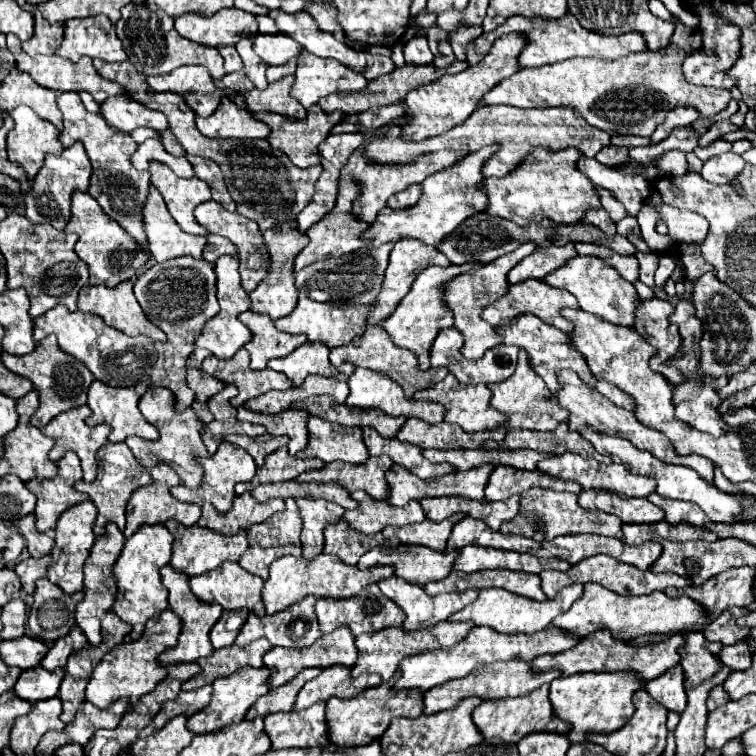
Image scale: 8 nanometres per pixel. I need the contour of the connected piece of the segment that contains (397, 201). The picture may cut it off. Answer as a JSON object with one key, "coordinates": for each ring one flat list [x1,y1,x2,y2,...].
{"coordinates":[[410,185,406,191,400,191,396,195,392,195,388,199,388,207,394,207,394,209,404,209,404,207,412,207,418,203,422,195,422,185]]}

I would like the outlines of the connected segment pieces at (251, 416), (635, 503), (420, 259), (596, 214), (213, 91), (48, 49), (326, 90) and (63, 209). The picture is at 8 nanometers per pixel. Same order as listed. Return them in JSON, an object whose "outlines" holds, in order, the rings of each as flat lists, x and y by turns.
{"outlines":[[[238,407,236,417,242,423,248,421,248,423,264,425,270,435,288,435,290,437,290,443,288,443,290,455,296,455,308,443,308,431,306,431,308,413,302,409,284,409,274,415,262,415,262,413,254,413,244,407]],[[582,491,578,495,578,503,582,509,598,509,604,513,612,513,622,519,622,523,658,523,664,519,664,511,652,505,648,499,624,497,608,491]],[[402,239,402,241,398,241,394,245,392,253,390,253,390,263,388,263,388,269,384,273,382,291,378,293,374,305,372,305,370,313,368,313,368,325,378,325,382,319,386,319,396,309,396,305,404,299,404,295,410,291,416,275,420,271,424,271,428,265,442,265,442,267,446,267,446,265,450,265,450,261,440,251,436,251,434,247,428,247,428,245,424,245,424,243,416,241,416,239]],[[590,209,586,215,584,215,584,221,586,223,592,223,596,225,598,229,602,229,606,235,614,235,616,233,616,225,612,223,612,219,608,217,608,213,604,209]],[[200,65,180,67,160,77,146,77,146,83,152,91,178,93,188,103,188,107,192,107,192,111,200,117,212,115,220,105,222,95,226,95,226,91,214,85,214,79,208,69]],[[34,11,34,19,36,19,36,31,30,41,22,43,22,49,28,55,38,55,38,53,52,55,64,41,64,23,48,23,40,15,40,11]],[[308,51,298,55,298,69,294,77,296,81,290,95,306,109,330,93,352,93,366,89,366,79,360,73,354,73,336,59,308,55]],[[74,143,72,147,64,149,60,155,46,155,42,169,38,171,36,179,32,181,32,189,26,195,26,211,24,215,32,223,50,223,56,229,64,229,70,219,70,195,74,191,88,191,90,181,90,159,82,147,82,143]]]}

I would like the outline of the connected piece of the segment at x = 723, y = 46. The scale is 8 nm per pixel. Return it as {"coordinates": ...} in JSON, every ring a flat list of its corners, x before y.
{"coordinates":[[700,5,696,7,696,15,700,17,700,29,702,29,702,47,698,51,692,51,688,55,688,59,684,59,682,71,688,83,692,85,712,85,712,87,720,87,720,89,730,89,736,81,732,77,728,77,724,71,728,67,732,67,732,63,736,61,738,55,738,45,740,45,740,29,718,19,714,15,714,11,708,5]]}

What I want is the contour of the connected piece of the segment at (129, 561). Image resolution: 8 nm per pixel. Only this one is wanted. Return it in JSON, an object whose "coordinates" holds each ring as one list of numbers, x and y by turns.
{"coordinates":[[144,525,132,537,126,539,124,549,114,565,114,575,118,579,118,597,112,611,126,623,132,625,130,639,142,635,144,623,152,615,160,615,168,607,168,589,160,583,160,567,168,565,172,557,172,535,164,525]]}

